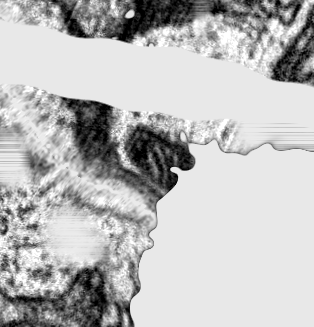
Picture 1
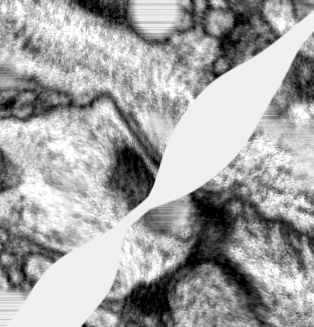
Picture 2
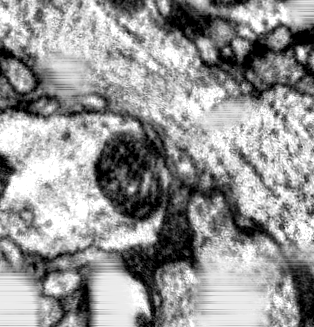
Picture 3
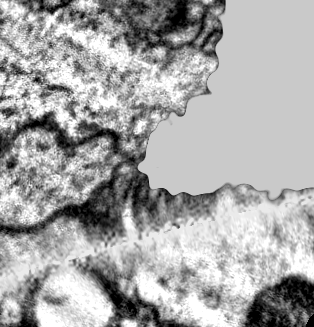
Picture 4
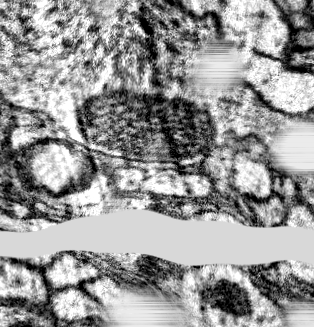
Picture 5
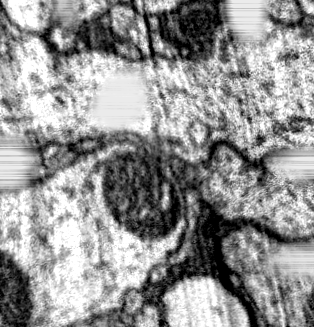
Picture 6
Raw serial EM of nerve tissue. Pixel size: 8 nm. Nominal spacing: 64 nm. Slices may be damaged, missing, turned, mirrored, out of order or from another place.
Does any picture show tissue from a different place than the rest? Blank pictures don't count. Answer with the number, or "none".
5

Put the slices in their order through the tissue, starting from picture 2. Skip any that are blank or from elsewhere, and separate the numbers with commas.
2, 1, 3, 4, 6

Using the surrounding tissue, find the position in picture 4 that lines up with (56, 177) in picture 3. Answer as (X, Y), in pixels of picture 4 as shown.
(209, 246)

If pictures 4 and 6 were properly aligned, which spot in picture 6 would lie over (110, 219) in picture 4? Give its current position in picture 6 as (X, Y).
(199, 229)

